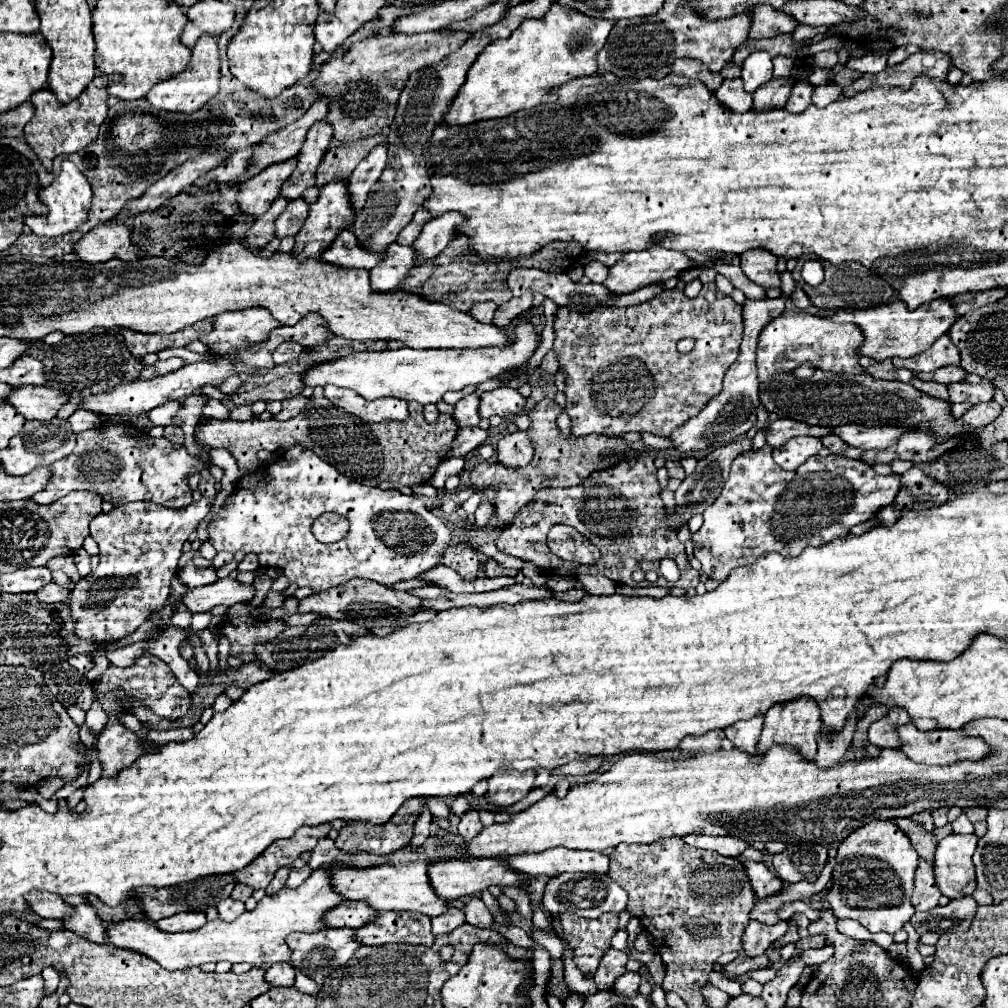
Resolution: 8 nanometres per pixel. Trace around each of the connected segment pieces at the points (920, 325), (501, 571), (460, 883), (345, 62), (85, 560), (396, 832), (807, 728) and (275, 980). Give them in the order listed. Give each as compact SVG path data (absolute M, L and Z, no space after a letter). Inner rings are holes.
M902 300L898 302L890 302L890 304L882 304L876 308L868 308L868 310L834 310L828 316L834 322L850 322L856 324L862 334L864 334L864 342L858 348L858 354L868 356L876 362L882 362L886 358L910 358L916 354L922 354L924 350L928 350L942 334L948 332L948 328L956 322L956 310L948 300L932 300L924 312L920 312L920 306L916 310L910 310Z
M488 558L486 560L486 564L484 564L484 574L488 576L488 578L496 578L496 576L506 576L506 574L512 574L512 572L516 572L516 570L512 570L512 568L504 568L504 566L500 566L494 558Z
M464 856L464 860L436 860L436 864L428 866L428 880L432 884L432 888L436 888L436 896L440 896L442 900L452 900L452 898L464 898L464 896L472 896L476 892L482 892L484 888L496 884L496 886L524 886L530 892L530 900L534 906L534 916L532 916L532 924L538 930L544 932L556 932L556 926L552 924L552 920L548 918L546 912L540 910L540 900L544 894L544 886L548 876L538 876L538 878L530 878L524 874L518 874L514 870L510 870L506 866L504 858L484 858L484 860L472 860L468 856Z
M426 32L426 34L386 34L354 42L340 58L322 64L320 74L312 82L314 90L328 98L326 122L334 128L334 138L354 142L358 138L380 134L394 120L398 96L408 76L424 66L438 64L444 56L456 52L466 42L466 32Z
M80 548L78 552L74 552L74 554L72 554L72 558L74 558L74 562L76 562L78 574L80 574L82 578L90 576L90 556L86 554L86 550L84 550L84 548Z
M418 798L406 800L398 814L384 826L374 826L366 822L346 822L336 838L336 848L354 854L370 852L378 856L392 854L410 844L414 834L414 820L422 812L422 802Z
M800 698L800 700L790 700L790 702L784 702L784 704L776 704L764 716L762 736L756 744L756 756L766 754L776 744L786 744L786 746L792 746L792 748L796 746L796 750L806 760L814 760L814 756L816 756L816 734L818 734L820 728L822 728L820 708L816 708L816 702L812 698Z
M284 962L284 964L274 964L266 970L266 980L270 986L294 986L294 968Z

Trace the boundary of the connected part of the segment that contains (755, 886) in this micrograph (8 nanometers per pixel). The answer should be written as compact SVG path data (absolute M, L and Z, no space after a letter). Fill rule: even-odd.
M738 858L738 860L744 862L744 870L748 872L748 880L752 884L752 890L756 892L756 898L766 898L766 896L772 896L780 890L782 882L766 864L750 862L744 858Z

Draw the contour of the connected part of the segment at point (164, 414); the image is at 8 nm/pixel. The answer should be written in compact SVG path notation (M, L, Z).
M162 404L148 412L148 418L154 426L168 426L172 424L172 416L182 408L182 404Z

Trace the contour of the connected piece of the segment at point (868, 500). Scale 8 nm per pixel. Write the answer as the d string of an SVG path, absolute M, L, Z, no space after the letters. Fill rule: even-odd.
M770 446L762 450L742 452L730 468L730 476L712 506L704 510L704 524L692 536L694 556L702 562L702 572L712 580L724 581L734 568L752 564L760 554L778 552L782 556L798 556L806 546L824 546L834 538L846 536L852 526L870 520L874 512L894 502L900 490L900 476L878 476L862 460L850 460L844 456L812 456L800 468L788 472L782 470L770 456Z

